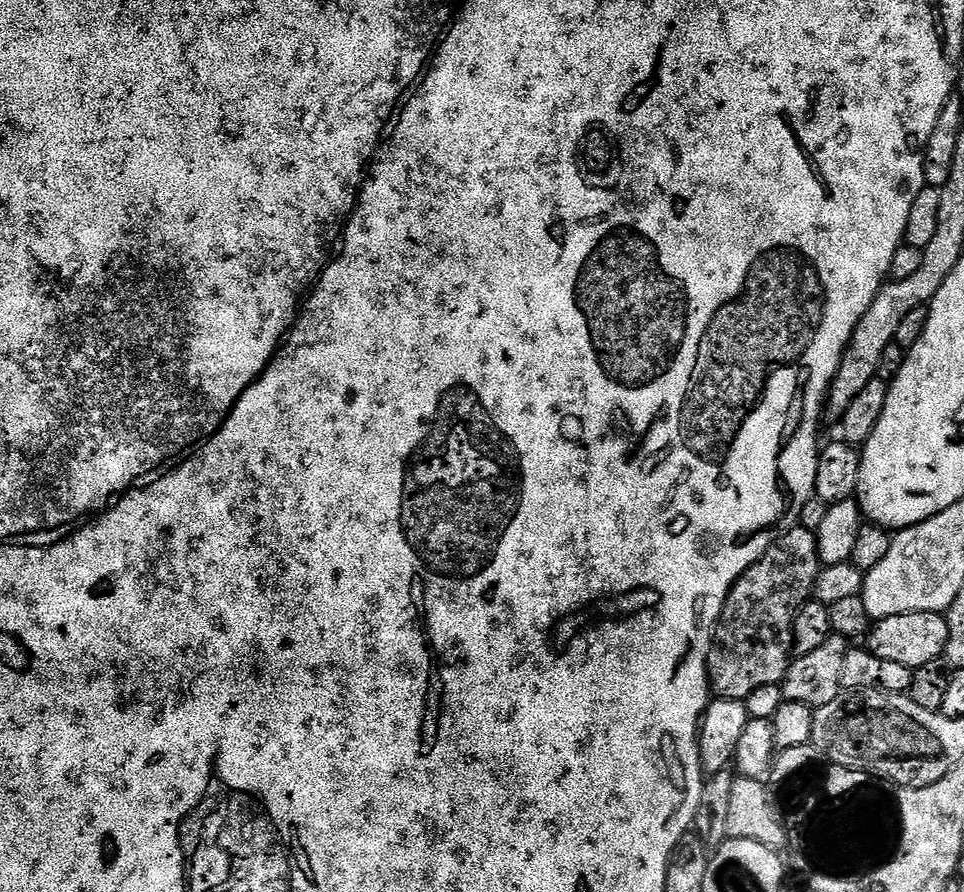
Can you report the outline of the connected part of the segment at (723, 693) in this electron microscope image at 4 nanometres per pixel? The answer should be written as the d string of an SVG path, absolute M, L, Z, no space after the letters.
M793 526L789 532L773 539L764 549L760 560L754 562L740 575L722 606L722 614L712 633L712 645L708 655L708 686L713 697L721 700L751 701L755 692L763 688L783 685L792 651L792 623L798 610L807 600L813 599L818 574L821 570L816 533Z

